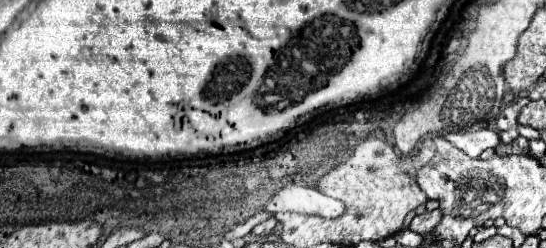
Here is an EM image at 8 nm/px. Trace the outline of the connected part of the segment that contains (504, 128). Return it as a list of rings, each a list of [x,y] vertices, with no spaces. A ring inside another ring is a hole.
[[[520,97],[516,99],[514,103],[510,103],[498,117],[496,121],[496,127],[498,127],[498,135],[504,143],[512,143],[516,137],[518,137],[518,131],[516,131],[516,125],[518,125],[518,115],[520,115],[520,109],[524,105],[528,105],[530,99],[528,97]]]

